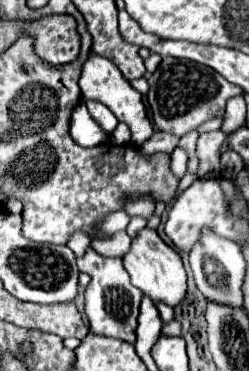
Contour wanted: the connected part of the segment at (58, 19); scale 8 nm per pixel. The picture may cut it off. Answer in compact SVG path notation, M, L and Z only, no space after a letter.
M49 16L31 24L31 34L35 34L35 52L49 64L73 62L79 54L79 34L75 20L71 16Z

